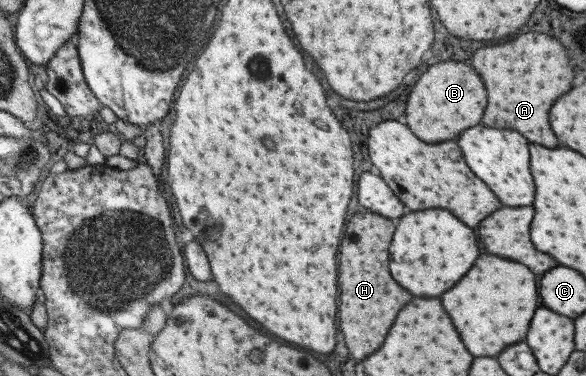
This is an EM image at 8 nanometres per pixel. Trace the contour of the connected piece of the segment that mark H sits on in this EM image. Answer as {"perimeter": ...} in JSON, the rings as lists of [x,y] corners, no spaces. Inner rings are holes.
{"perimeter":[[[356,213],[344,227],[338,249],[338,327],[348,353],[364,359],[380,347],[396,313],[412,295],[400,289],[388,273],[388,245],[392,239],[392,221],[374,213]]]}

